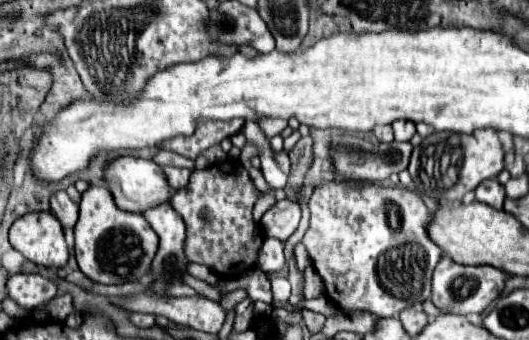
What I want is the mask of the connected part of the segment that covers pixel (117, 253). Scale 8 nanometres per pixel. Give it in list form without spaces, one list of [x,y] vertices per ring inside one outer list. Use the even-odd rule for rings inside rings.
[[[88,187],[80,199],[80,217],[74,225],[76,261],[80,271],[94,283],[116,285],[144,277],[158,251],[158,235],[142,217],[116,207],[106,187]]]

